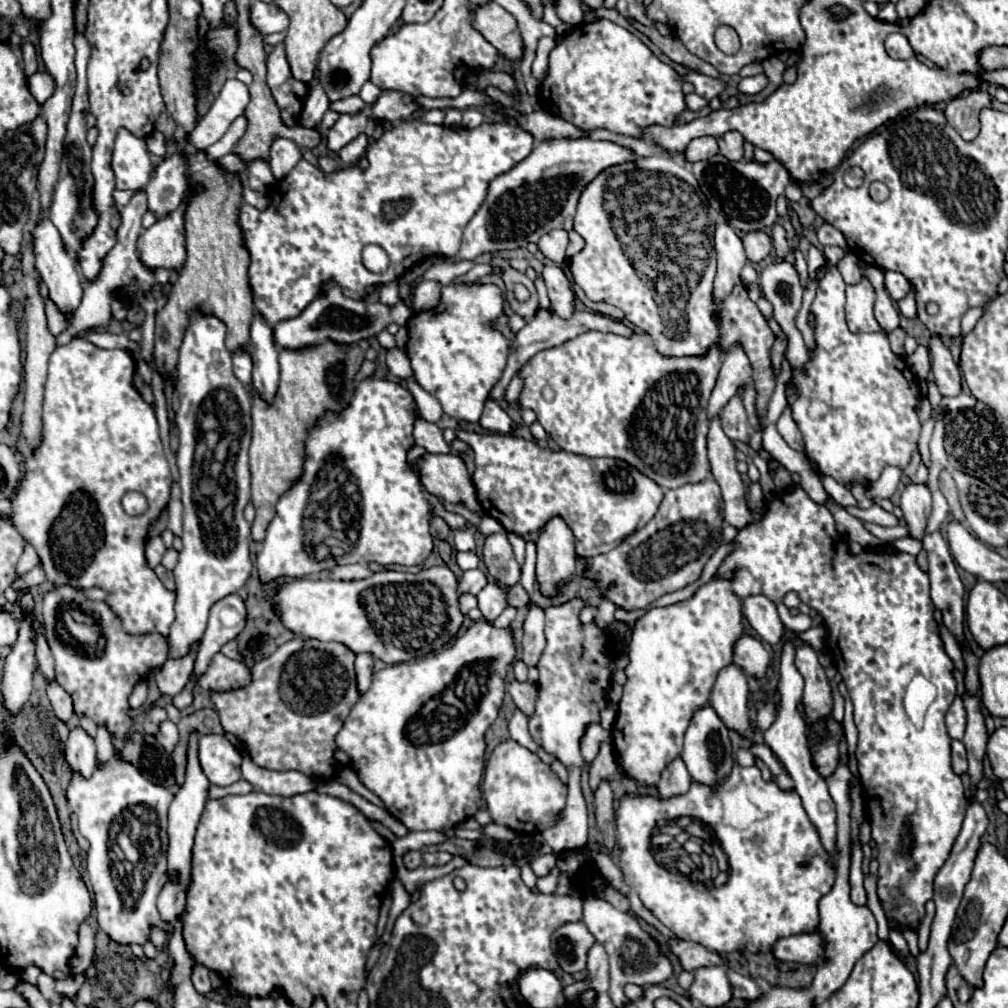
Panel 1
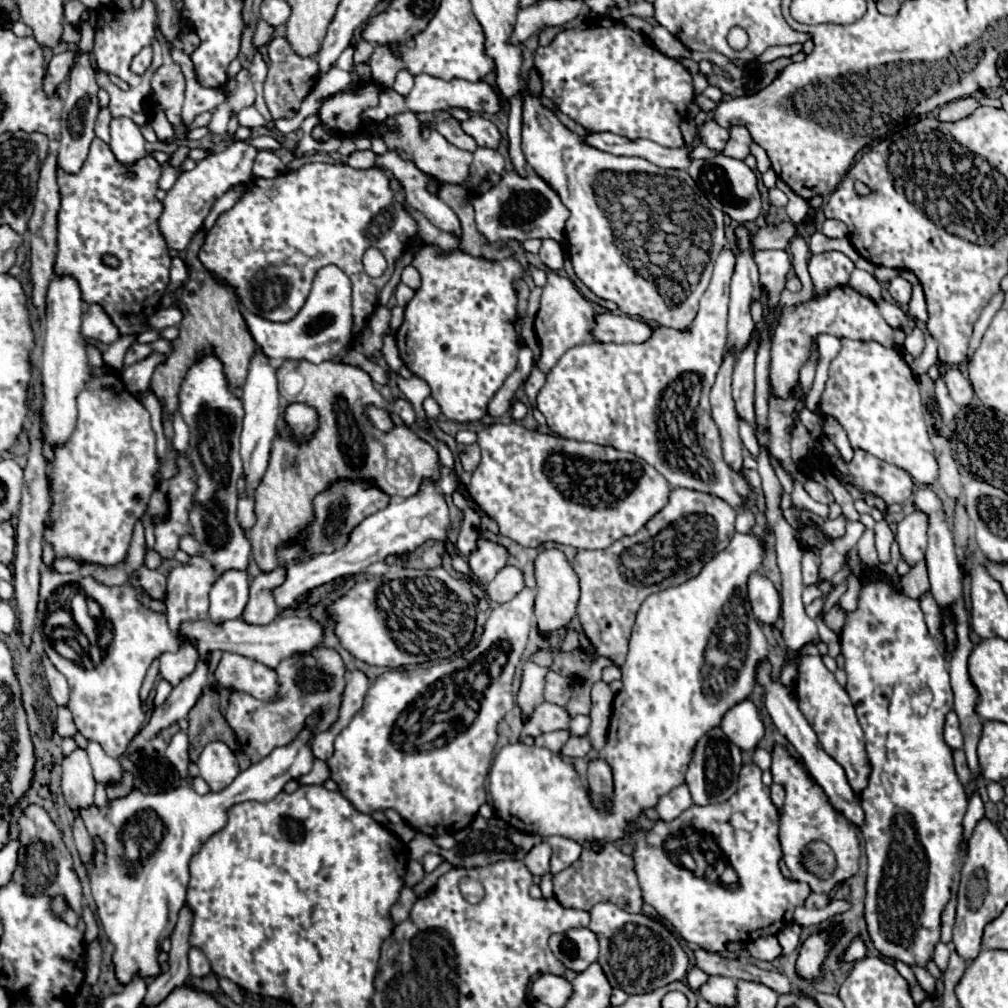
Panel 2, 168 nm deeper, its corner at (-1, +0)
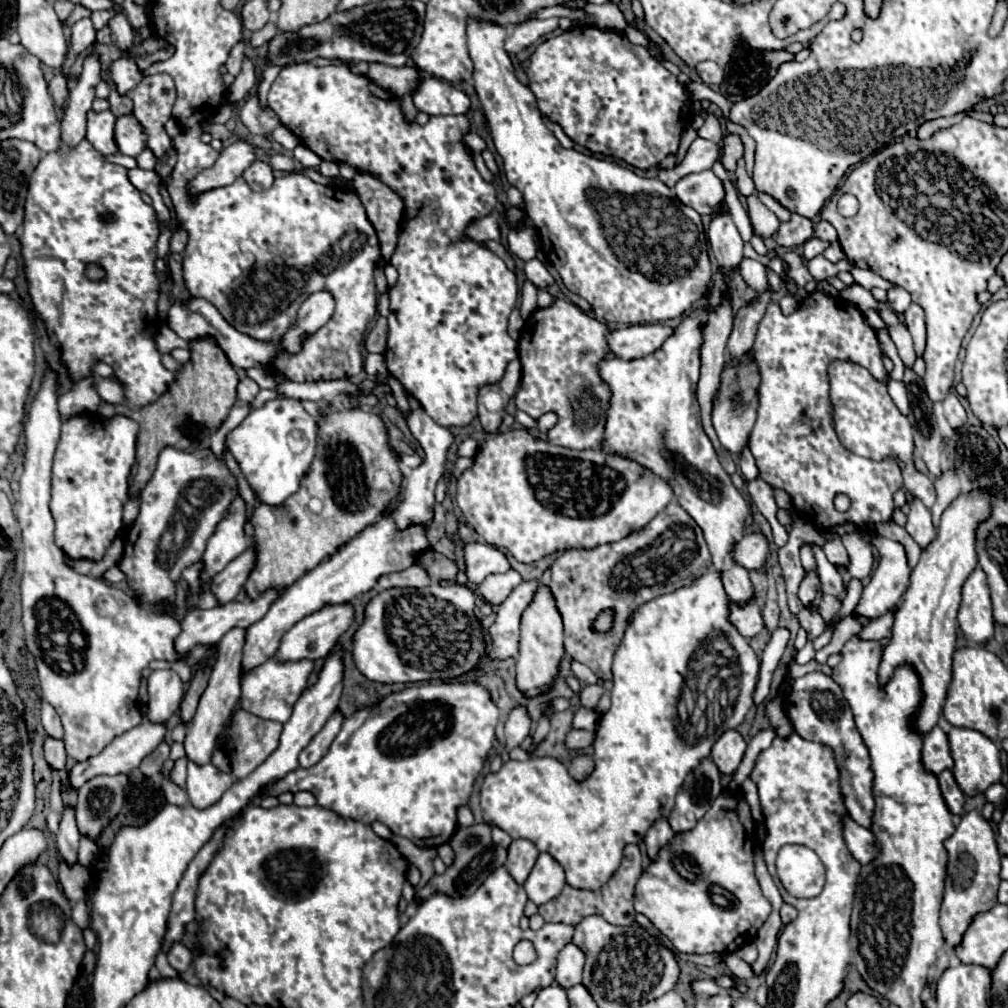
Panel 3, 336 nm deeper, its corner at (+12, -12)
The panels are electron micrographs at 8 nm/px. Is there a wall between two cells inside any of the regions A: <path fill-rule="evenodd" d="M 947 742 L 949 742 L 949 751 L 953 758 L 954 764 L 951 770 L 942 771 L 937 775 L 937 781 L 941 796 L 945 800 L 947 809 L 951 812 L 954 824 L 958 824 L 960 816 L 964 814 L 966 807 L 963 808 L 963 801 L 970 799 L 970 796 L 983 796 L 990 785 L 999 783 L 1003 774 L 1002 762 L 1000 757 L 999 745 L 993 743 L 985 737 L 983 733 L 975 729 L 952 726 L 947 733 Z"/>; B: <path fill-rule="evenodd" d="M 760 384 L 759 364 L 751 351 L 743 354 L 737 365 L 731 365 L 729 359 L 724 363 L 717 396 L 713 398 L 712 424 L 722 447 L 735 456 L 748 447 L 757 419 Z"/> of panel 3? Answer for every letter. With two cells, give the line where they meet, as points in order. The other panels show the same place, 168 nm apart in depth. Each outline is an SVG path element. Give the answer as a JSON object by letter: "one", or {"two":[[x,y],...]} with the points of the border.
{"A":{"two":[[950,770],[954,781],[967,797]]},"B":"one"}

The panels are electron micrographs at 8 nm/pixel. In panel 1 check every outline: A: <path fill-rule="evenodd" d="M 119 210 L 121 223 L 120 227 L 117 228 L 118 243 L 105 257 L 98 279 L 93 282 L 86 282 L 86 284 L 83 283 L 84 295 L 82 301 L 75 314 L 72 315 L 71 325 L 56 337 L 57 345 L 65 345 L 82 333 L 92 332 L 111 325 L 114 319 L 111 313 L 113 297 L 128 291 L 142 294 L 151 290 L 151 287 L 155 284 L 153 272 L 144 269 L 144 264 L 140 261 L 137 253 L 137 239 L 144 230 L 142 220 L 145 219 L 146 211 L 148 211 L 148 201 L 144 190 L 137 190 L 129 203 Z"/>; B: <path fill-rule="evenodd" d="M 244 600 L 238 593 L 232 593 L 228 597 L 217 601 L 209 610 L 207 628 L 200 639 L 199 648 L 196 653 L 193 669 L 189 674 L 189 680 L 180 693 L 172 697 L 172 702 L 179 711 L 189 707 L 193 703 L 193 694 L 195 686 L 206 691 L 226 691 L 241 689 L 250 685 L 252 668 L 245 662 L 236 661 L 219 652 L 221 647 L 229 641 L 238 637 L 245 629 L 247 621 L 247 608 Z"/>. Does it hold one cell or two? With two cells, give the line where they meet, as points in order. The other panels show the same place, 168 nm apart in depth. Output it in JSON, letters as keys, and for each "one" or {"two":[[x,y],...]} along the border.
{"A":"one","B":{"two":[[218,651],[209,661],[205,671],[196,680],[196,684]]}}

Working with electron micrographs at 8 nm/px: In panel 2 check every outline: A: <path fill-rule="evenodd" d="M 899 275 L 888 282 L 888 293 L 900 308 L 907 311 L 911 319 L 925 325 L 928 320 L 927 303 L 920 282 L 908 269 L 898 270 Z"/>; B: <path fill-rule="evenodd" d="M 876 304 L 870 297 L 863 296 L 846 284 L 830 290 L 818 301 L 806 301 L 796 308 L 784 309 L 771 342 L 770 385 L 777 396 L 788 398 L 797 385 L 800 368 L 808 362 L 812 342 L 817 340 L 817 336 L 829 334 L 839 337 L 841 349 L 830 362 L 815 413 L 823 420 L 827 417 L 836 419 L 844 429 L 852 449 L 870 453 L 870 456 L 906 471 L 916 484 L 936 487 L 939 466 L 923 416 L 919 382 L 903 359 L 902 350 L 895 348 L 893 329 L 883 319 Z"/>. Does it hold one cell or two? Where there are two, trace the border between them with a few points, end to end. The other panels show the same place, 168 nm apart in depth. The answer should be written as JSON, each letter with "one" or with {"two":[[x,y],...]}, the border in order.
{"A":{"two":[[899,275],[910,285],[910,298],[905,308]]},"B":{"two":[[840,338],[875,340],[886,346],[893,346]]}}

